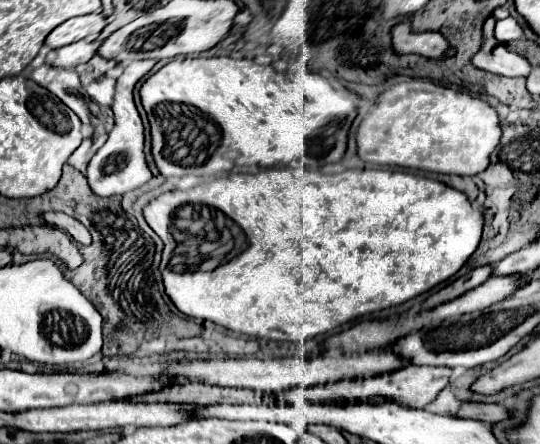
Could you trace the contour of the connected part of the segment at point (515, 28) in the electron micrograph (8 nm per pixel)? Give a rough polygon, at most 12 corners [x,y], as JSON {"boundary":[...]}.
{"boundary":[[513,17],[497,21],[495,37],[501,43],[521,39],[523,29]]}

